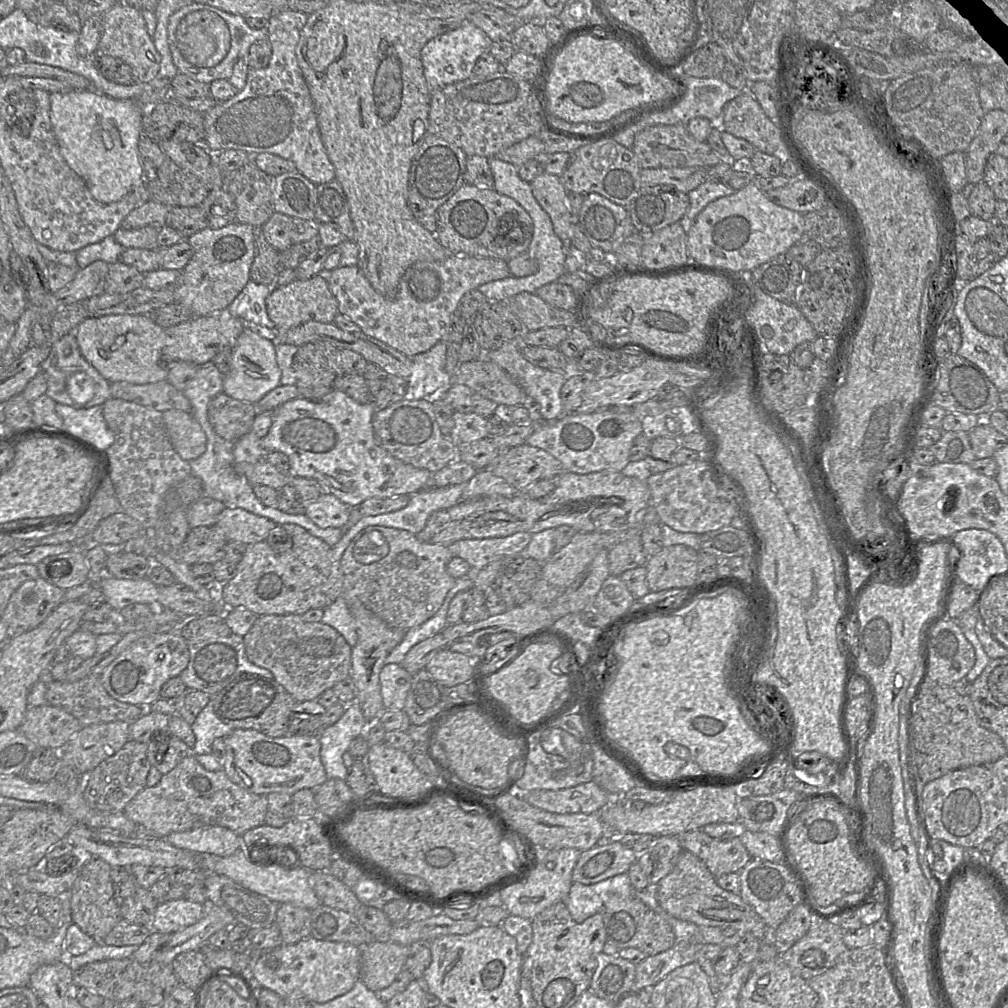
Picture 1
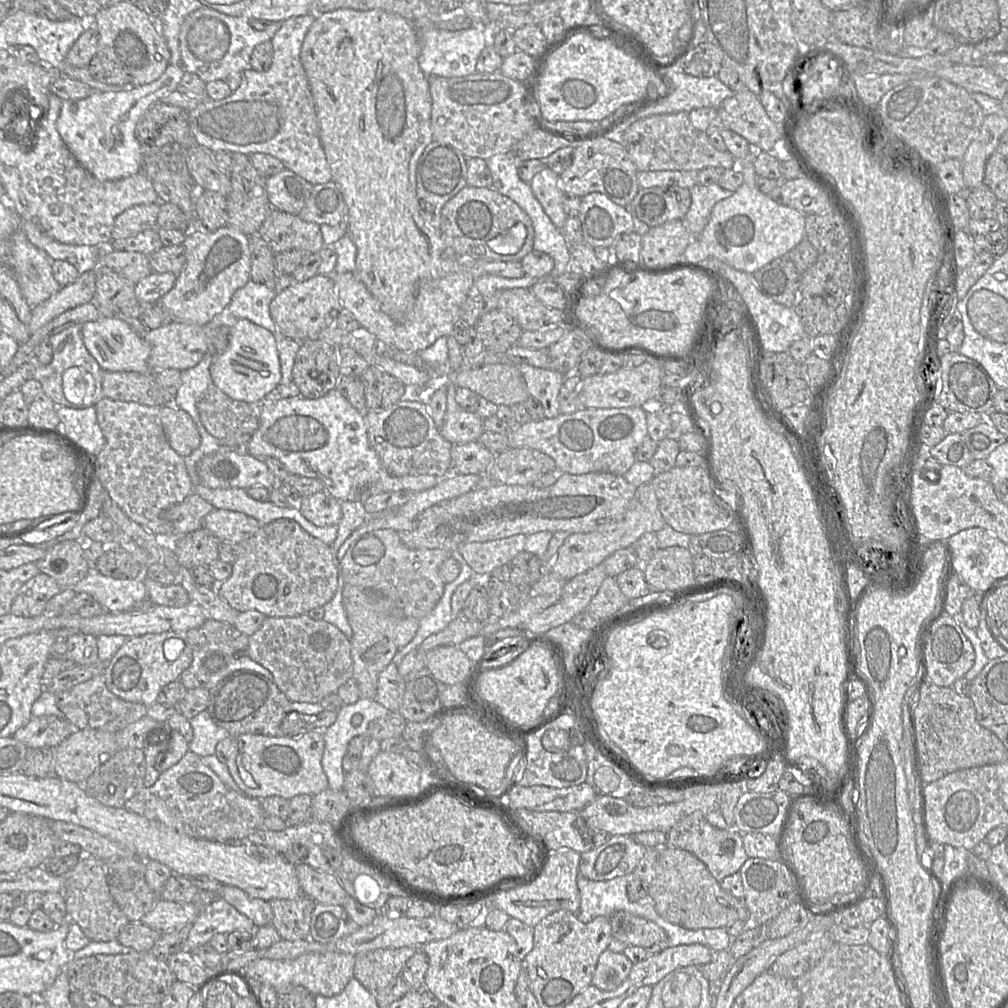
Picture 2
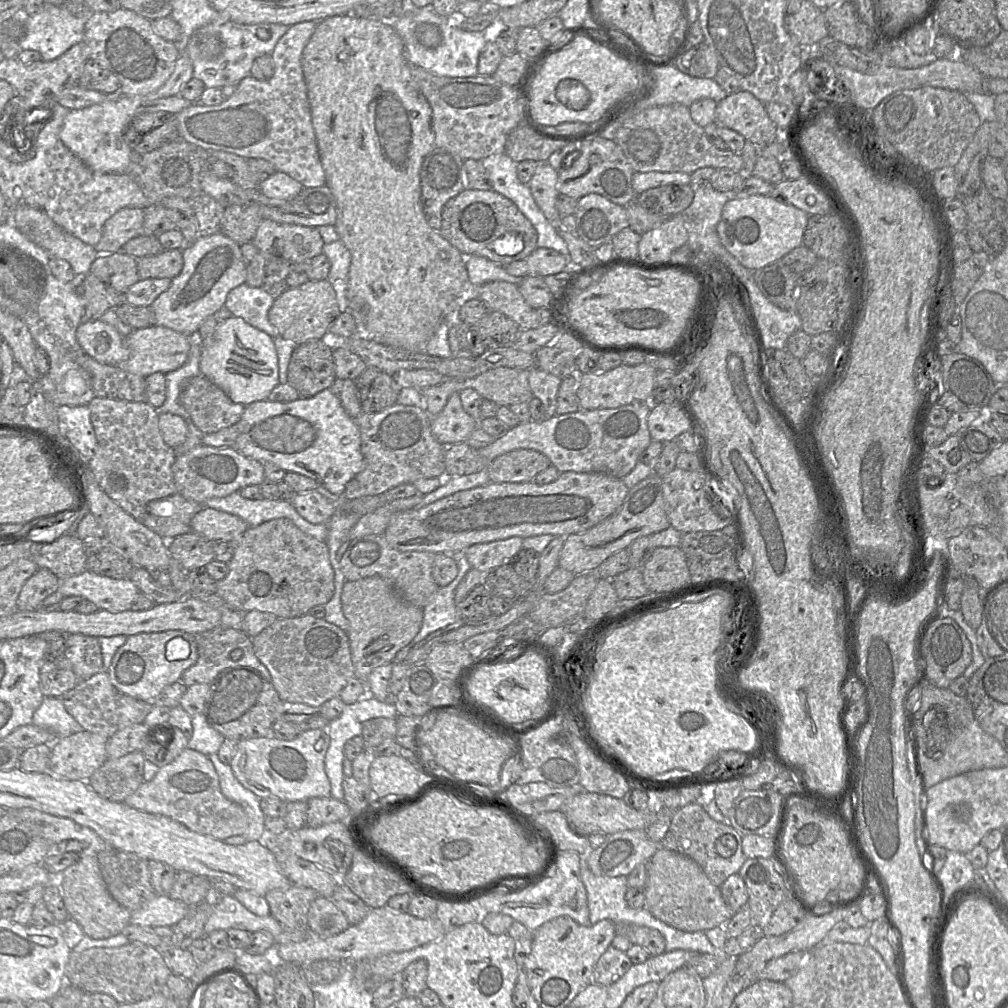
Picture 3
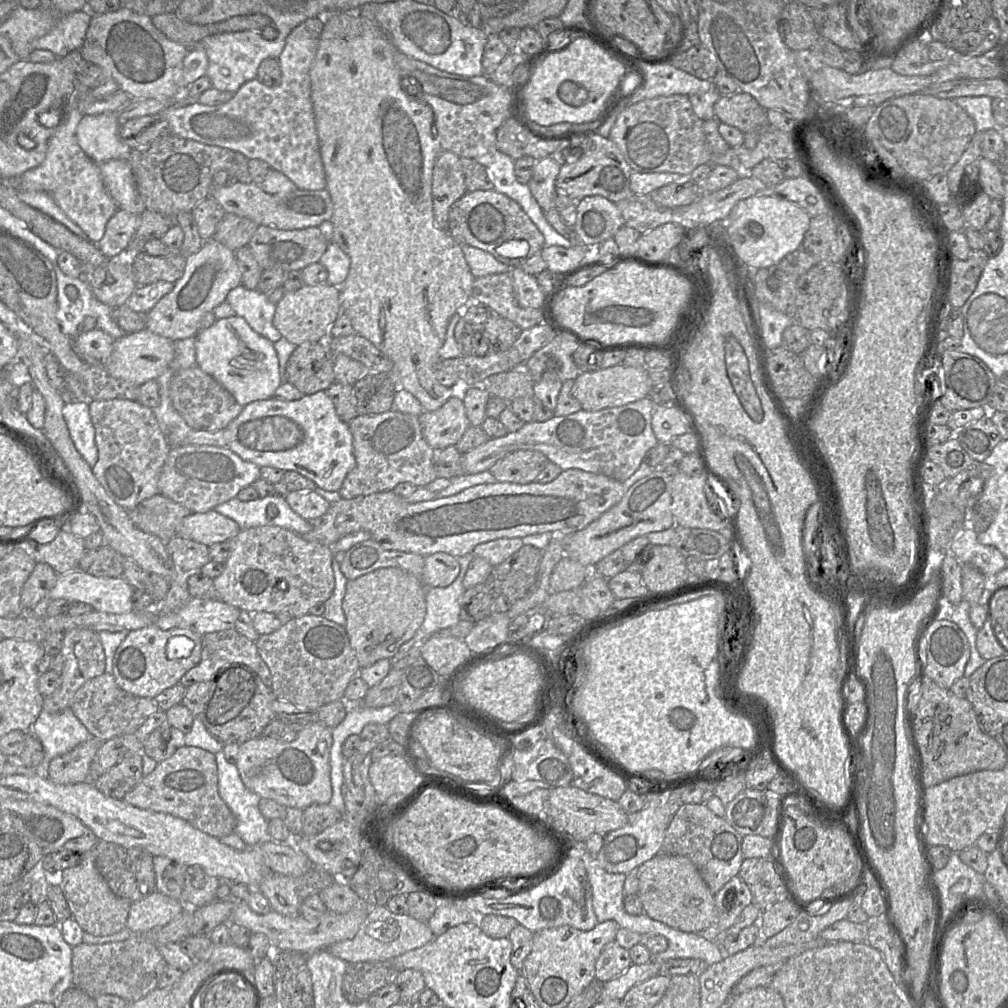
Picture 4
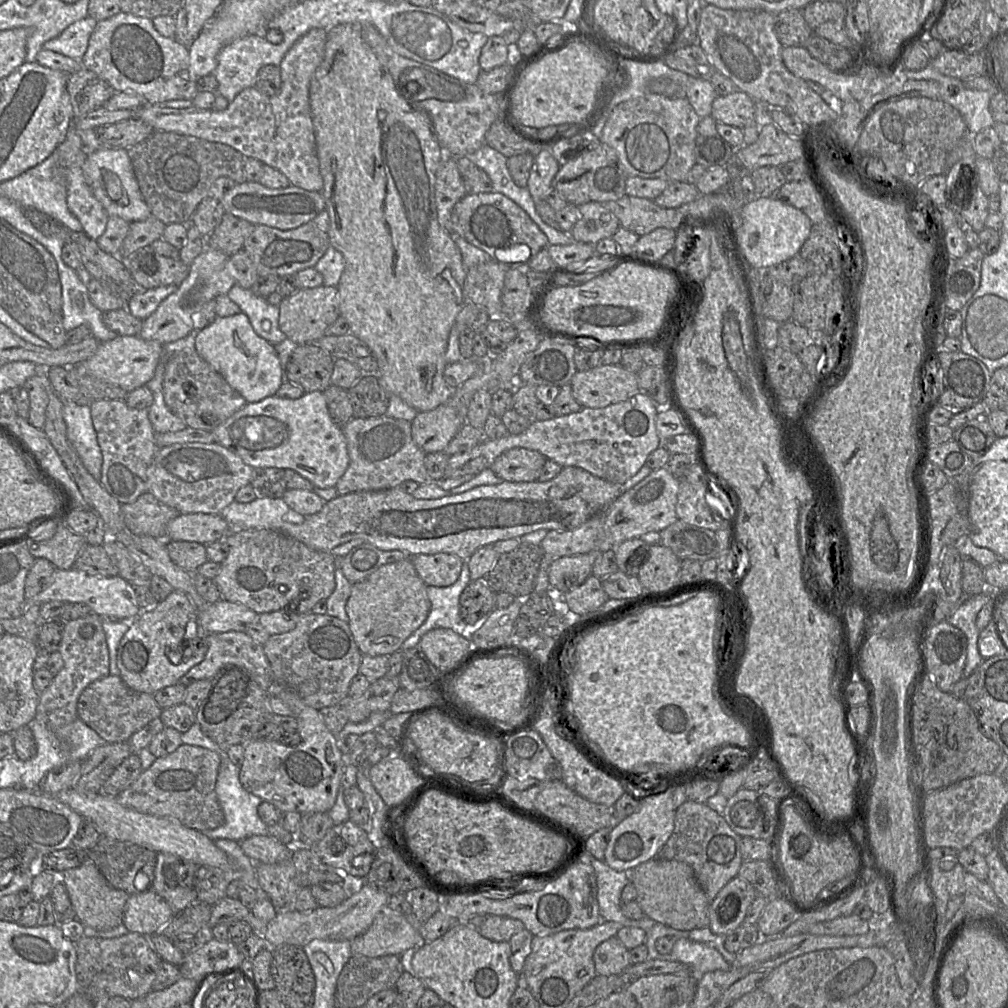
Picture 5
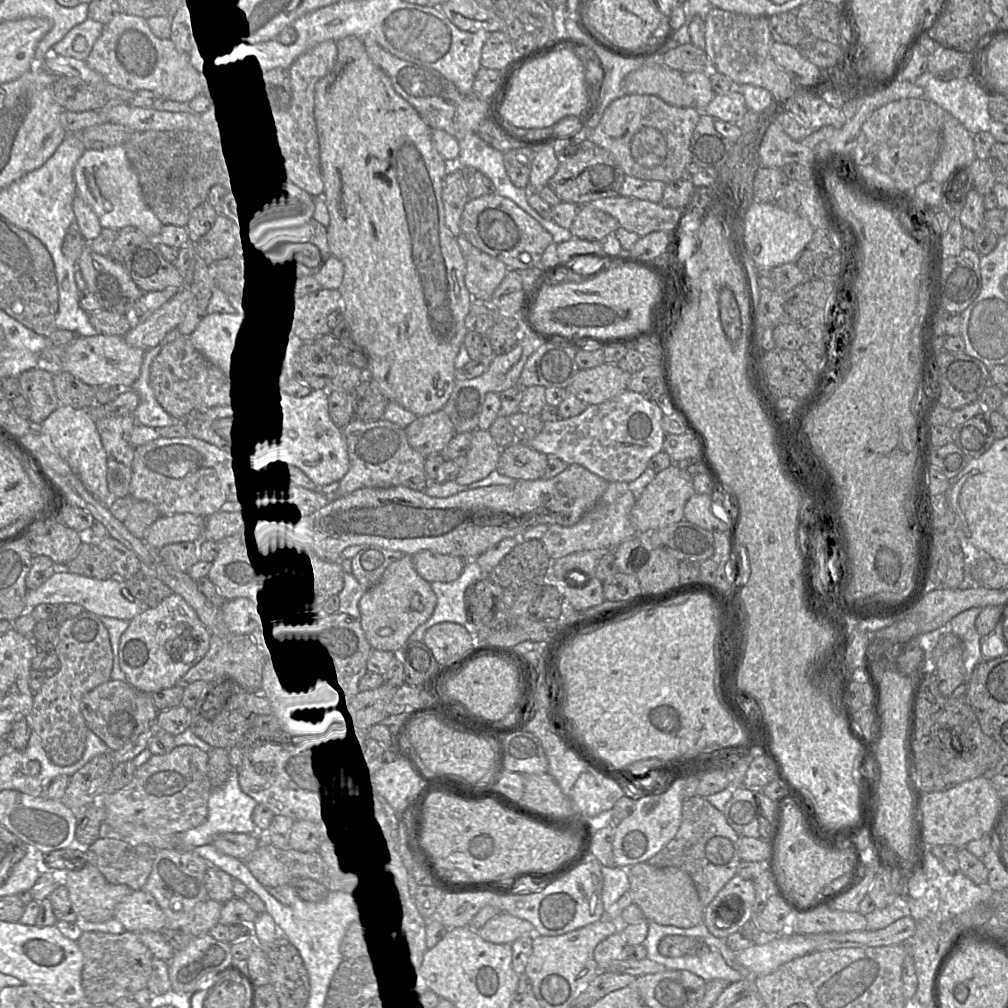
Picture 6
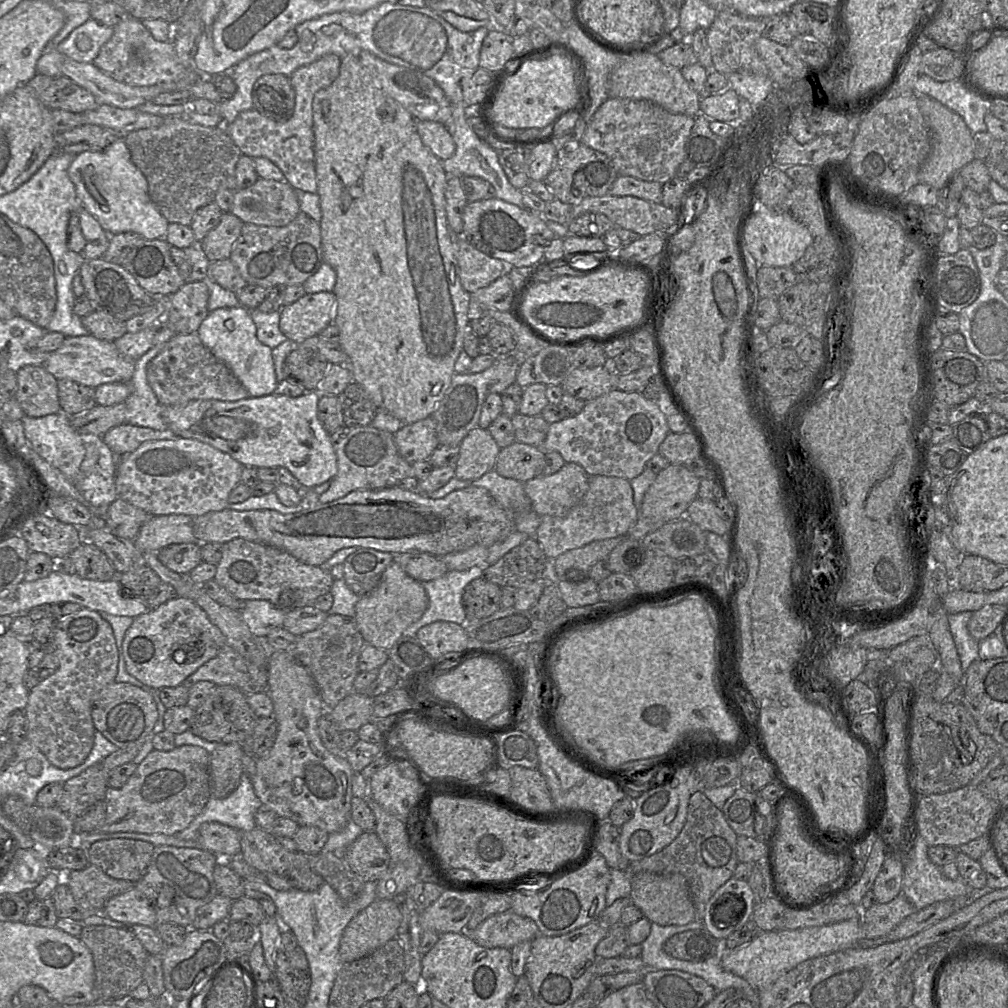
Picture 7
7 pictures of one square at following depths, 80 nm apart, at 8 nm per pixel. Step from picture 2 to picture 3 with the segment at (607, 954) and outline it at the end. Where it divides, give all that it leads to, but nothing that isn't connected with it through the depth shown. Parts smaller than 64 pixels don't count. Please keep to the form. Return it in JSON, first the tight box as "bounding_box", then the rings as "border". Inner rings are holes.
{"bounding_box":[592,945,632,985],"border":[[[609,945],[594,967],[592,982],[594,984],[609,985],[625,974],[631,965],[632,962],[625,952]]]}

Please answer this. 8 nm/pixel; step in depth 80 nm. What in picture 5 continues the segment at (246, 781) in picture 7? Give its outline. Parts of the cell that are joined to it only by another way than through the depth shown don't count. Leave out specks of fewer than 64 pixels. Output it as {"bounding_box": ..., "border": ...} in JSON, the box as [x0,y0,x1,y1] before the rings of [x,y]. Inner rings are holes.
{"bounding_box":[202,752,268,842],"border":[[[226,752],[221,754],[221,766],[216,782],[216,794],[225,815],[225,822],[222,826],[202,833],[212,841],[229,839],[241,842],[246,838],[255,835],[268,835],[268,826],[262,821],[258,814],[258,806],[263,801],[260,797],[248,792],[240,782],[240,767],[234,764]]]}

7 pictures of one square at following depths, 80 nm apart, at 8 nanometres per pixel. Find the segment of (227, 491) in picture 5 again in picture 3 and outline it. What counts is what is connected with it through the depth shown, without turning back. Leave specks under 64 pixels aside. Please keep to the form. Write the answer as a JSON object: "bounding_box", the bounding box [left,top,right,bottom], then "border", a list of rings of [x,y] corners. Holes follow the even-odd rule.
{"bounding_box":[172,444,266,504],"border":[[[203,444],[184,454],[178,454],[172,472],[177,492],[184,498],[201,504],[247,486],[260,486],[266,480],[262,462],[242,455],[234,447],[216,448]]]}

